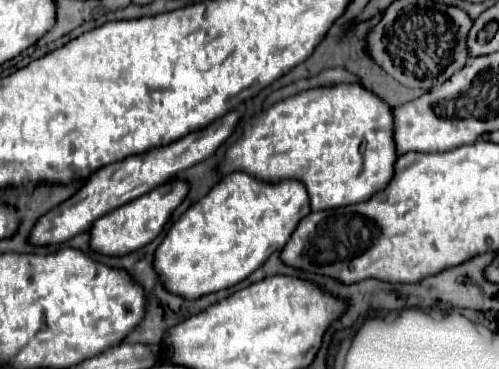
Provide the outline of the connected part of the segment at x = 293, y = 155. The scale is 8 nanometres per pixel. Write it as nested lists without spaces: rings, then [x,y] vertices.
[[[336,84],[302,90],[274,104],[266,112],[260,112],[252,122],[246,124],[240,140],[228,148],[220,170],[222,174],[244,170],[268,182],[278,182],[284,178],[302,180],[310,194],[312,210],[316,212],[358,204],[384,190],[384,186],[388,186],[394,178],[394,164],[398,158],[396,154],[394,108],[360,84]]]

